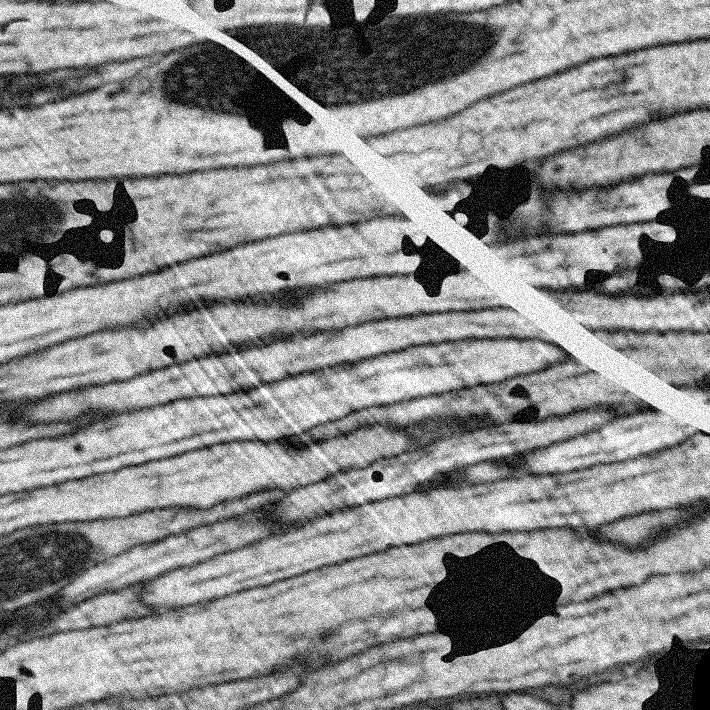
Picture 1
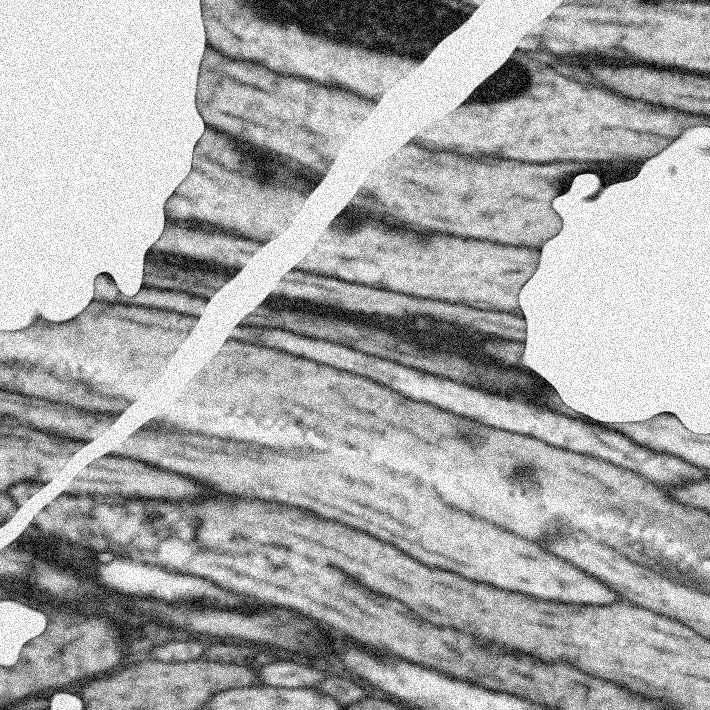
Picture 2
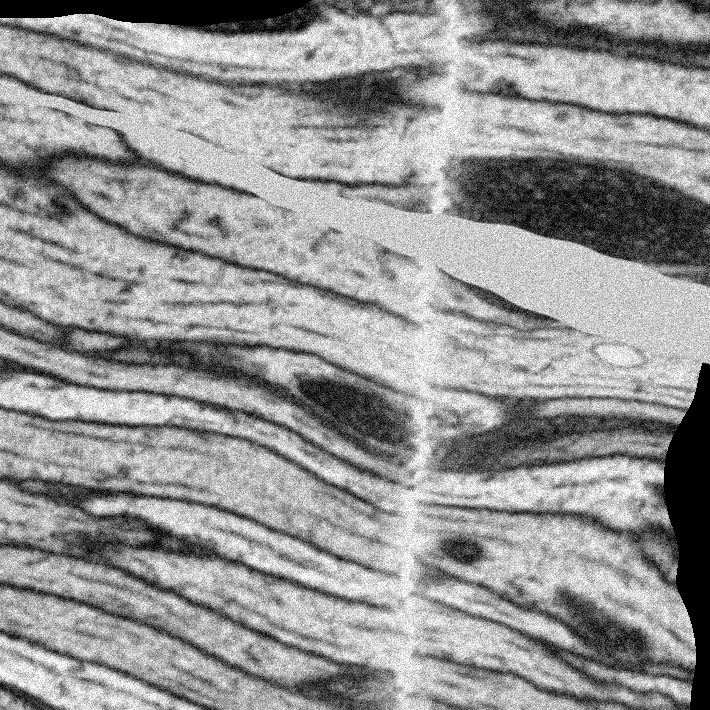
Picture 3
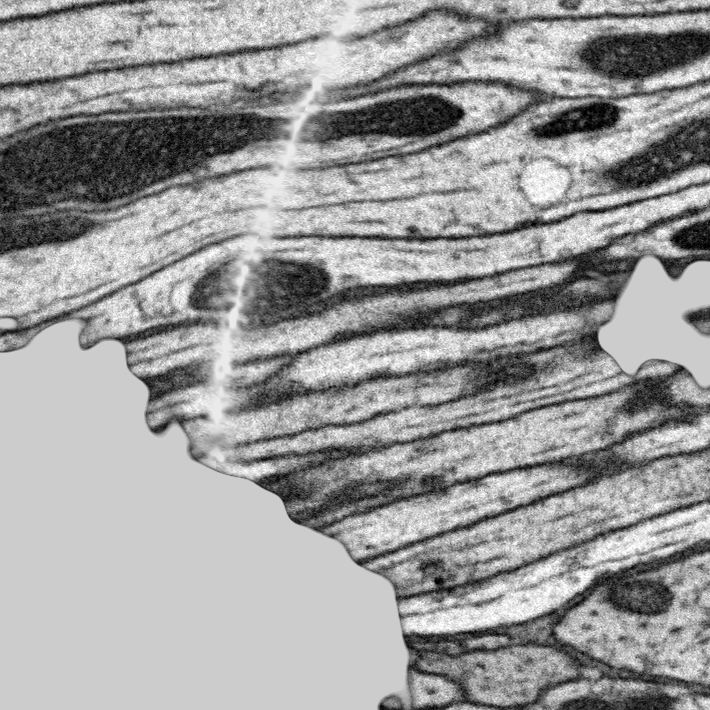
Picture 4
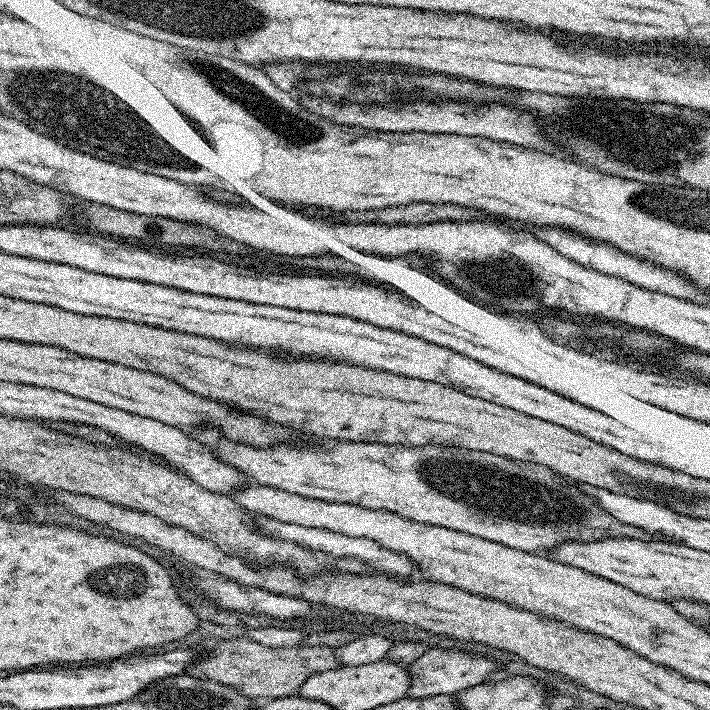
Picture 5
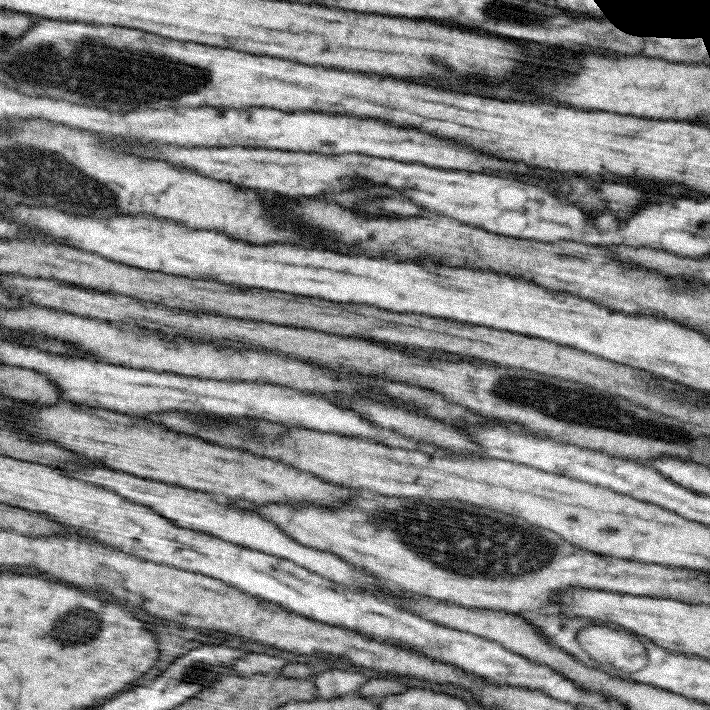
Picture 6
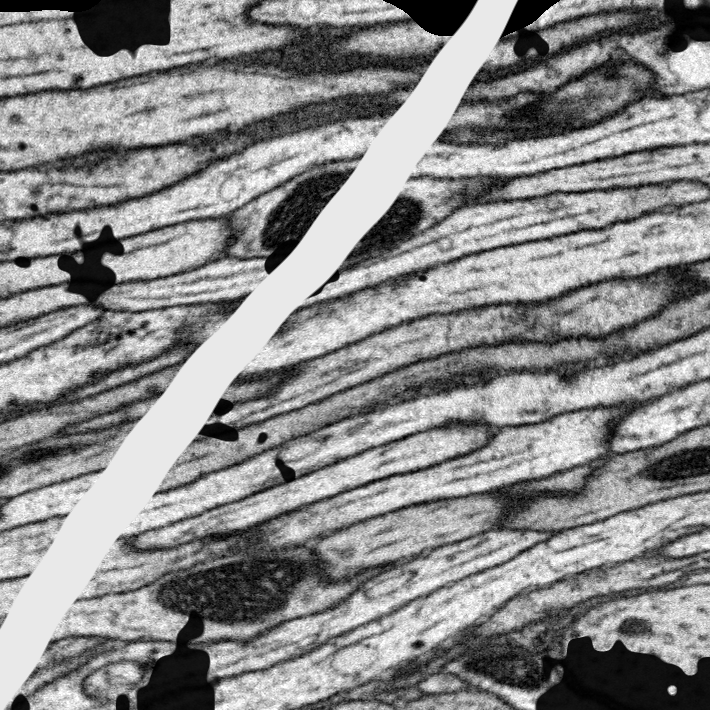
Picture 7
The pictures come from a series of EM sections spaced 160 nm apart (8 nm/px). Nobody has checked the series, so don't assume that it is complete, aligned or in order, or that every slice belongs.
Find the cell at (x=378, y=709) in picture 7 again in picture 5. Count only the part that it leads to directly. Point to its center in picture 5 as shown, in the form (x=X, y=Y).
(x=361, y=653)

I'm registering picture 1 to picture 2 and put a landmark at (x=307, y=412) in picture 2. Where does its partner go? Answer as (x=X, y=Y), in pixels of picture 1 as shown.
(x=375, y=454)

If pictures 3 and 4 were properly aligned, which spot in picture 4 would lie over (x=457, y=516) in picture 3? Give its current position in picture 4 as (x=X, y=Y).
(x=193, y=411)

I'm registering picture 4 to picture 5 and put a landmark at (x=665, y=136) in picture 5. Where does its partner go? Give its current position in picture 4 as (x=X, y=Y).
(x=119, y=150)

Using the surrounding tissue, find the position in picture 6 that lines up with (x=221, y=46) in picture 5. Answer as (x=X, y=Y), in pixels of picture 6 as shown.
(x=135, y=112)

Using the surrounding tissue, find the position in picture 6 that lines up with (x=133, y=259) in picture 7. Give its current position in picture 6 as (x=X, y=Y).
(x=553, y=211)

